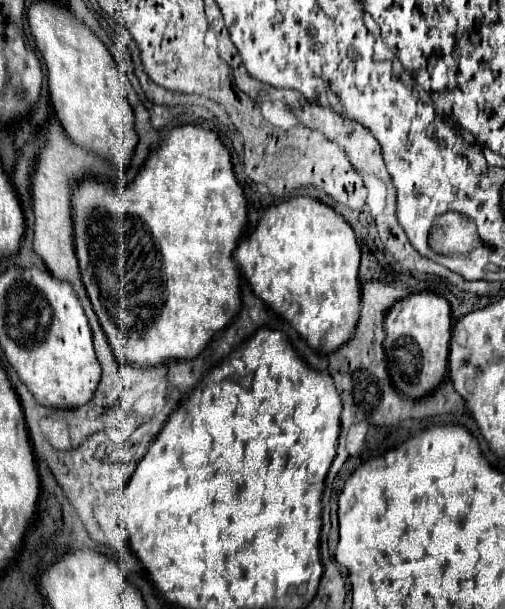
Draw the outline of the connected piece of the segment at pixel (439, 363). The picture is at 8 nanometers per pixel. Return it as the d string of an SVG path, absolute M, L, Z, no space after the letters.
M416 292L398 300L384 320L386 360L394 386L408 398L430 394L448 370L448 350L452 336L452 314L446 298L432 292Z

